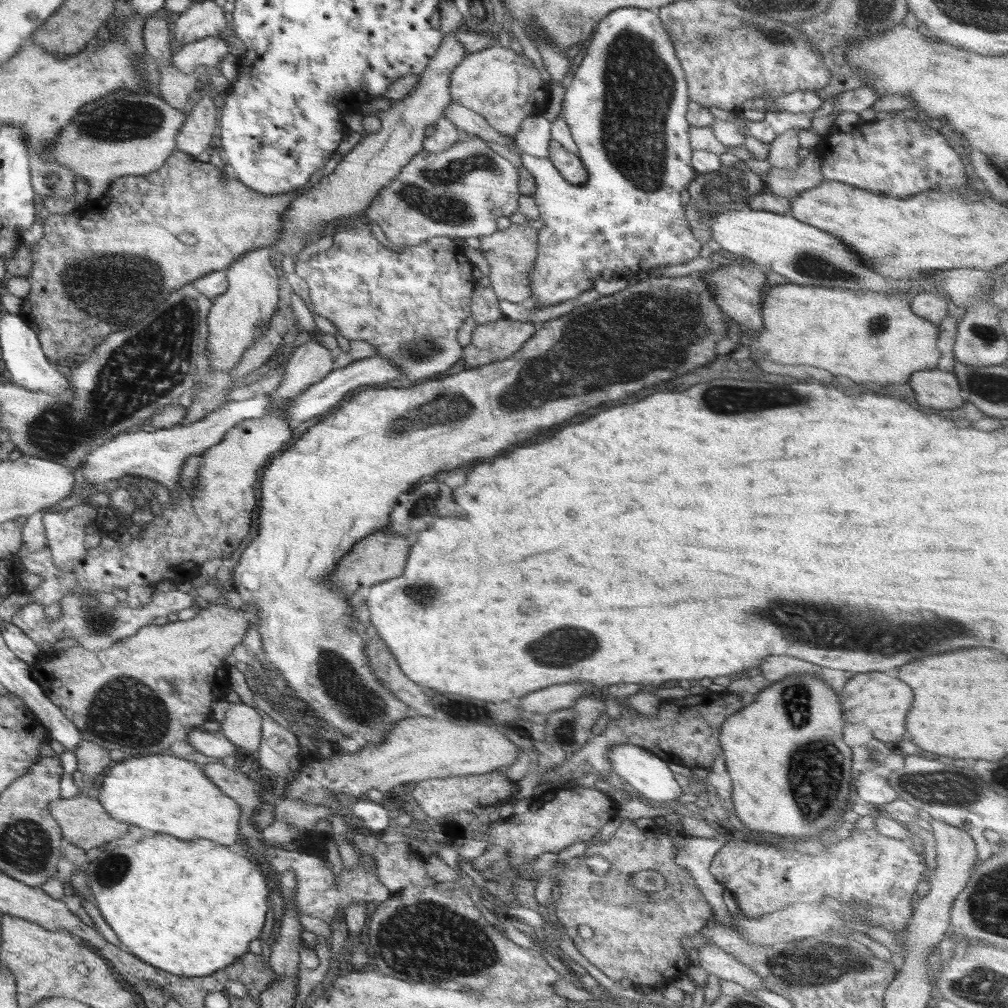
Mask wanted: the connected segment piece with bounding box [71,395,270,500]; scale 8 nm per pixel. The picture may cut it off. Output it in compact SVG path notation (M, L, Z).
M257 395L252 399L226 403L224 407L220 407L218 411L212 411L198 423L176 425L154 432L140 430L116 435L108 444L103 443L96 451L90 453L82 468L73 470L74 482L71 492L82 496L83 488L87 484L100 484L104 487L110 480L126 475L137 475L163 484L168 488L171 498L177 500L179 498L177 488L180 485L177 481L179 482L186 458L196 455L198 462L202 464L200 455L206 449L218 445L224 435L235 425L240 425L242 421L262 418L264 411L268 409L268 403L270 403L270 396Z

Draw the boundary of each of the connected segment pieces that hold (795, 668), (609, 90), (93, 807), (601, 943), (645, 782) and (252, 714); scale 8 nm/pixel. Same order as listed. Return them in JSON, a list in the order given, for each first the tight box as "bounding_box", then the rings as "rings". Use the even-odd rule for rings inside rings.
[{"bounding_box":[759,656,822,683],"rings":[[[770,656],[759,666],[761,675],[771,683],[778,682],[784,677],[803,674],[822,678],[820,667],[792,656]]]},{"bounding_box":[521,7,702,307],"rings":[[[622,7],[607,14],[595,27],[594,34],[585,45],[585,53],[582,62],[575,75],[567,82],[564,99],[561,103],[560,116],[570,129],[572,138],[578,147],[578,156],[586,167],[588,181],[581,185],[572,185],[566,181],[552,164],[549,158],[538,158],[531,154],[521,154],[521,161],[536,179],[536,191],[532,194],[535,200],[539,219],[546,227],[538,233],[538,256],[534,266],[529,272],[532,294],[528,304],[538,307],[554,306],[559,302],[579,297],[583,292],[594,289],[594,281],[601,277],[605,268],[613,271],[618,276],[635,276],[641,272],[649,272],[652,268],[662,265],[682,264],[699,256],[702,244],[700,244],[690,232],[684,214],[685,191],[687,186],[694,180],[697,172],[691,163],[691,146],[689,145],[689,130],[691,124],[686,120],[689,103],[687,80],[681,67],[679,58],[665,28],[659,19],[655,9],[642,9],[636,7]]]},{"bounding_box":[45,791,131,851],"rings":[[[86,791],[72,798],[60,798],[51,802],[45,812],[49,812],[50,816],[60,825],[61,835],[64,836],[66,842],[83,848],[85,851],[91,849],[96,851],[106,843],[115,844],[117,840],[123,838],[131,827],[131,824],[114,820],[113,816],[105,811],[101,801],[97,797],[90,796]]]},{"bounding_box":[555,818,714,987],"rings":[[[624,818],[621,826],[617,829],[616,833],[608,840],[606,843],[602,843],[601,839],[596,838],[591,843],[588,843],[588,847],[586,848],[584,855],[582,857],[575,857],[574,859],[570,859],[565,862],[564,870],[560,872],[560,898],[558,898],[557,903],[555,904],[555,912],[556,917],[558,918],[558,922],[560,925],[566,928],[566,933],[576,945],[576,949],[580,952],[580,954],[591,964],[591,966],[595,966],[600,972],[603,972],[606,976],[610,977],[617,985],[622,980],[622,978],[632,979],[632,984],[634,987],[637,987],[641,984],[646,984],[646,986],[654,986],[661,987],[664,985],[670,985],[674,980],[678,980],[681,976],[686,974],[686,970],[690,966],[686,954],[686,950],[682,945],[683,938],[693,938],[694,940],[699,940],[700,931],[702,931],[706,927],[706,923],[710,920],[710,917],[714,917],[712,907],[708,905],[708,901],[704,899],[704,895],[700,893],[700,889],[696,883],[694,883],[694,879],[692,879],[692,875],[684,869],[684,867],[677,866],[674,863],[674,855],[677,851],[677,846],[673,844],[673,840],[671,838],[658,838],[658,835],[654,833],[654,830],[646,830],[640,831],[640,829],[636,828],[635,820],[630,820],[629,818]],[[594,854],[598,854],[598,856],[603,856],[610,863],[610,870],[604,876],[598,876],[598,874],[594,874],[592,870],[587,866],[586,859],[588,856],[594,856]],[[652,870],[656,871],[658,874],[661,874],[664,879],[666,879],[666,889],[656,892],[656,893],[643,893],[638,889],[634,888],[629,884],[629,881],[632,879],[632,876],[640,871]],[[587,925],[589,926],[594,934],[591,940],[583,940],[578,936],[578,928],[579,926]]]},{"bounding_box":[607,742,687,805],"rings":[[[631,742],[612,745],[607,756],[611,762],[611,770],[621,776],[622,780],[630,783],[635,788],[635,792],[643,798],[652,799],[660,805],[665,801],[670,802],[673,798],[680,797],[687,791],[678,785],[674,779],[675,774],[668,768],[667,761],[638,745]]]},{"bounding_box":[221,702,263,752],"rings":[[[232,702],[226,711],[221,730],[244,752],[256,752],[261,740],[261,719],[263,713],[257,707],[241,702]]]}]

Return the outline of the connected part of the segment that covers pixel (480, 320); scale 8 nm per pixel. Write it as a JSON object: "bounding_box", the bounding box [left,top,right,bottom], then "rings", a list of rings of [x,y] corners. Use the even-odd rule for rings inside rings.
{"bounding_box":[470,282,504,325],"rings":[[[476,282],[471,294],[470,310],[472,318],[478,325],[504,318],[493,288],[483,286],[479,282]]]}

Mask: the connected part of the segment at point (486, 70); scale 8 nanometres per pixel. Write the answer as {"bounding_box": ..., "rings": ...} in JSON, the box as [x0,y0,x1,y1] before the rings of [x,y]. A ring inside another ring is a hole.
{"bounding_box":[450,44,548,136],"rings":[[[500,44],[496,47],[480,50],[464,57],[460,64],[450,73],[450,96],[454,103],[461,104],[478,114],[498,132],[513,136],[521,127],[521,122],[532,114],[543,113],[548,105],[548,84],[542,81],[540,72],[534,67],[526,55],[515,54],[510,48],[506,49]]]}

